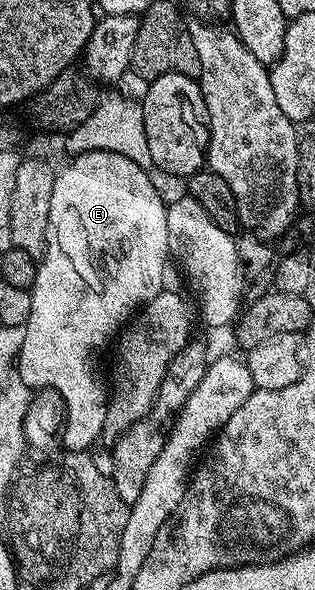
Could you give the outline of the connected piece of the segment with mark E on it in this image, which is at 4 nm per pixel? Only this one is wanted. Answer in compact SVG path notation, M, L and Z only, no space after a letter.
M96 150L96 151L88 151L83 154L73 155L69 159L70 163L67 164L63 170L59 169L54 176L54 187L52 188L52 200L50 201L50 211L48 212L48 232L46 233L46 251L44 252L44 256L38 262L38 271L36 272L36 280L34 281L34 285L30 290L30 295L32 296L32 312L30 313L30 318L26 322L26 335L24 336L24 344L20 348L20 352L18 353L18 371L20 372L20 380L24 380L24 384L29 386L31 391L39 392L42 388L45 387L46 384L57 384L59 390L62 390L61 396L63 396L64 404L66 405L66 419L65 426L62 428L60 435L61 445L66 445L65 449L70 452L86 452L91 448L90 445L93 444L94 441L99 441L102 438L102 429L104 428L104 416L106 415L106 399L108 397L108 382L104 377L104 370L102 374L102 370L98 367L98 350L102 350L106 345L113 343L115 341L116 335L125 327L126 323L130 321L131 318L134 317L135 313L142 309L143 306L146 305L147 302L150 302L155 296L160 293L160 291L164 288L164 283L162 282L166 278L166 262L168 263L168 259L170 258L170 245L168 244L168 212L166 211L167 203L165 201L162 202L162 198L158 195L158 190L154 187L154 182L149 178L147 171L137 166L133 162L133 160L129 157L127 153L118 153L114 150Z

